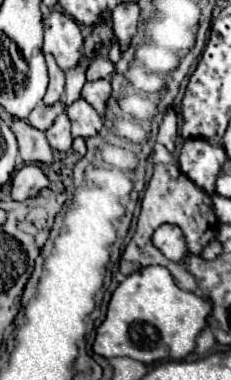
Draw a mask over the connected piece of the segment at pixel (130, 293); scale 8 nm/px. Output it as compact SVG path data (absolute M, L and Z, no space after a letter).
M142 268L114 290L106 320L96 332L94 352L104 358L128 356L140 362L180 360L196 348L196 338L208 326L210 314L212 302L202 294L178 288L166 268Z

